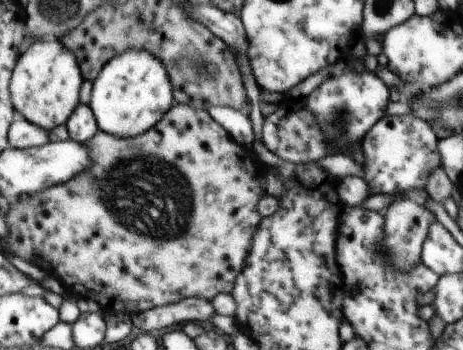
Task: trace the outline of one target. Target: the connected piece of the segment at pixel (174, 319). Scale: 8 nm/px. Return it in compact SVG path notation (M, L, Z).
M188 297L166 306L154 307L131 317L133 326L140 330L158 330L173 325L181 327L185 322L200 323L211 320L216 314L210 301L198 297Z

